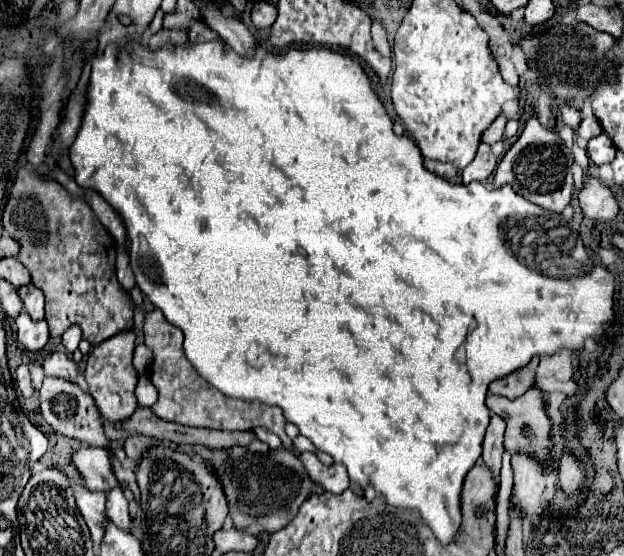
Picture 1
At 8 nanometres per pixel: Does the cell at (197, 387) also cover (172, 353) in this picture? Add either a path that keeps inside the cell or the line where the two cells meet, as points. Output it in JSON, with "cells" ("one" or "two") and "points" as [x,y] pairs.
{"cells":"one","points":[[183,373]]}

